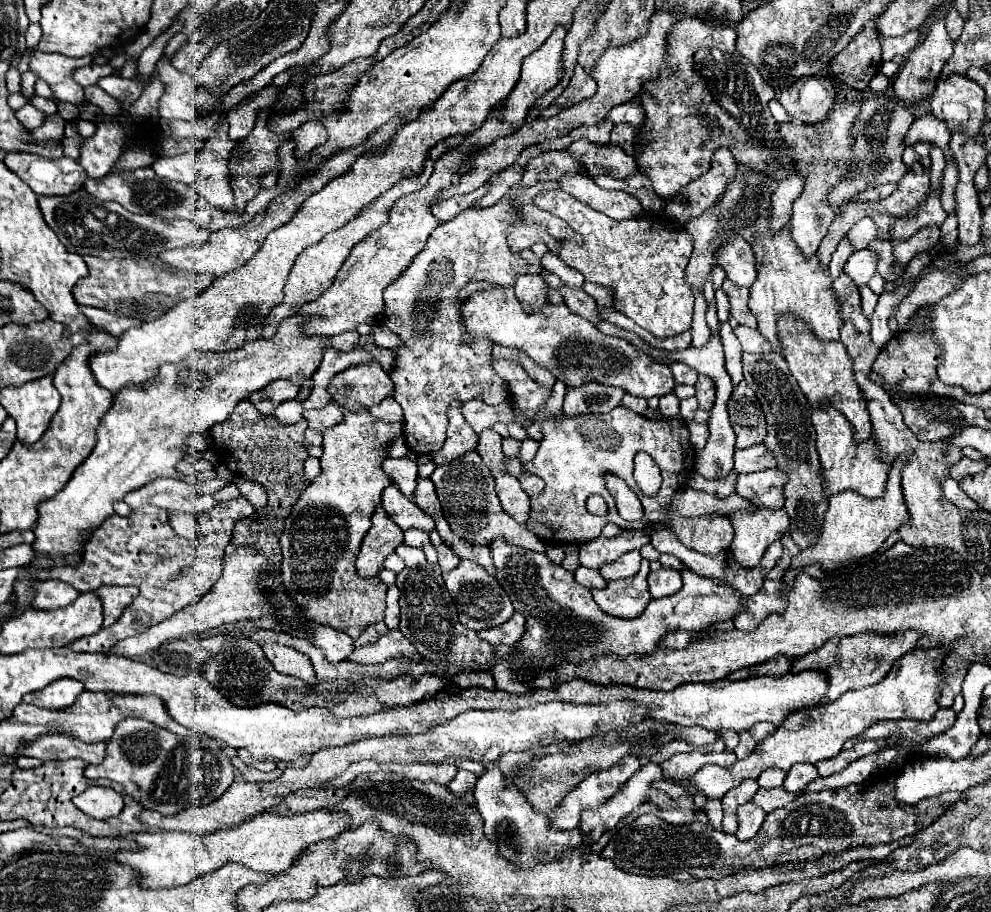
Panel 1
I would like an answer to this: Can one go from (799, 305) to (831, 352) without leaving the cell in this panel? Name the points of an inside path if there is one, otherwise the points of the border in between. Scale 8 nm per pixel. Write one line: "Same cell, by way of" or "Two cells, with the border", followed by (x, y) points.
Two cells, with the border (778, 323), (780, 315), (790, 314), (804, 322), (805, 326), (808, 326), (809, 330), (813, 331), (818, 341), (822, 343), (840, 341)

